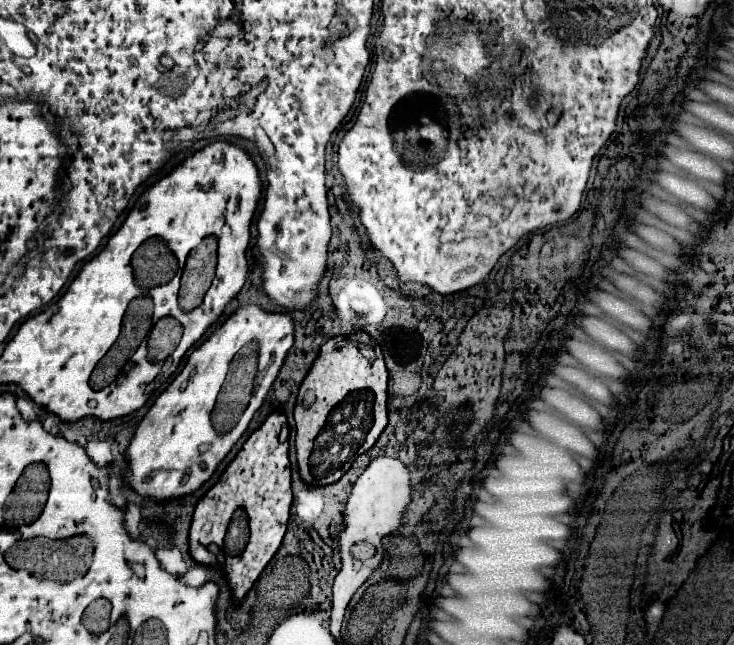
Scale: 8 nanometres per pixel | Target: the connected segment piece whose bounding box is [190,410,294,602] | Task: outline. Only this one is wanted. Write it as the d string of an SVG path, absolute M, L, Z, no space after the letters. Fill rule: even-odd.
M276 410L272 412L258 430L250 434L236 458L220 474L218 482L198 500L196 512L190 528L190 554L198 564L216 564L216 548L222 548L222 540L232 518L232 512L238 506L244 506L248 512L250 540L246 550L240 556L226 556L226 570L232 586L234 600L242 600L252 588L260 572L272 560L276 550L282 544L290 508L292 508L292 488L290 488L290 460L288 460L288 442L280 440L282 428L286 428L286 414Z

